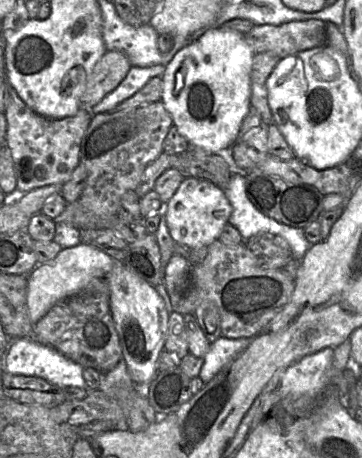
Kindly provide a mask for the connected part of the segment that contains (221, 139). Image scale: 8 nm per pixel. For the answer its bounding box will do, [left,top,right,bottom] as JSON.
[162,26,254,153]

